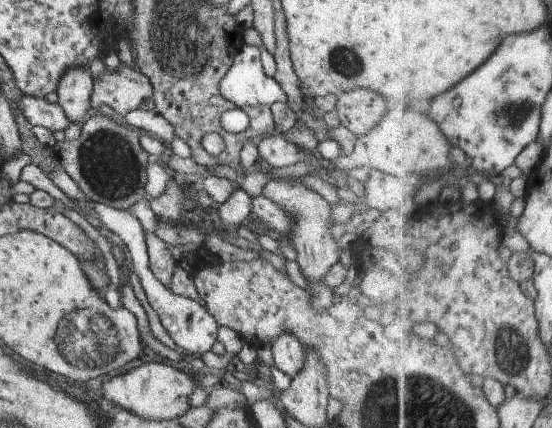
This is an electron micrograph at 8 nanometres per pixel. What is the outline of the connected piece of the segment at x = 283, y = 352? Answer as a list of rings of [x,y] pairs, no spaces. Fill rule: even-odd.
[[[281,333],[275,340],[270,341],[270,344],[273,365],[293,377],[303,367],[305,347],[291,333]]]

